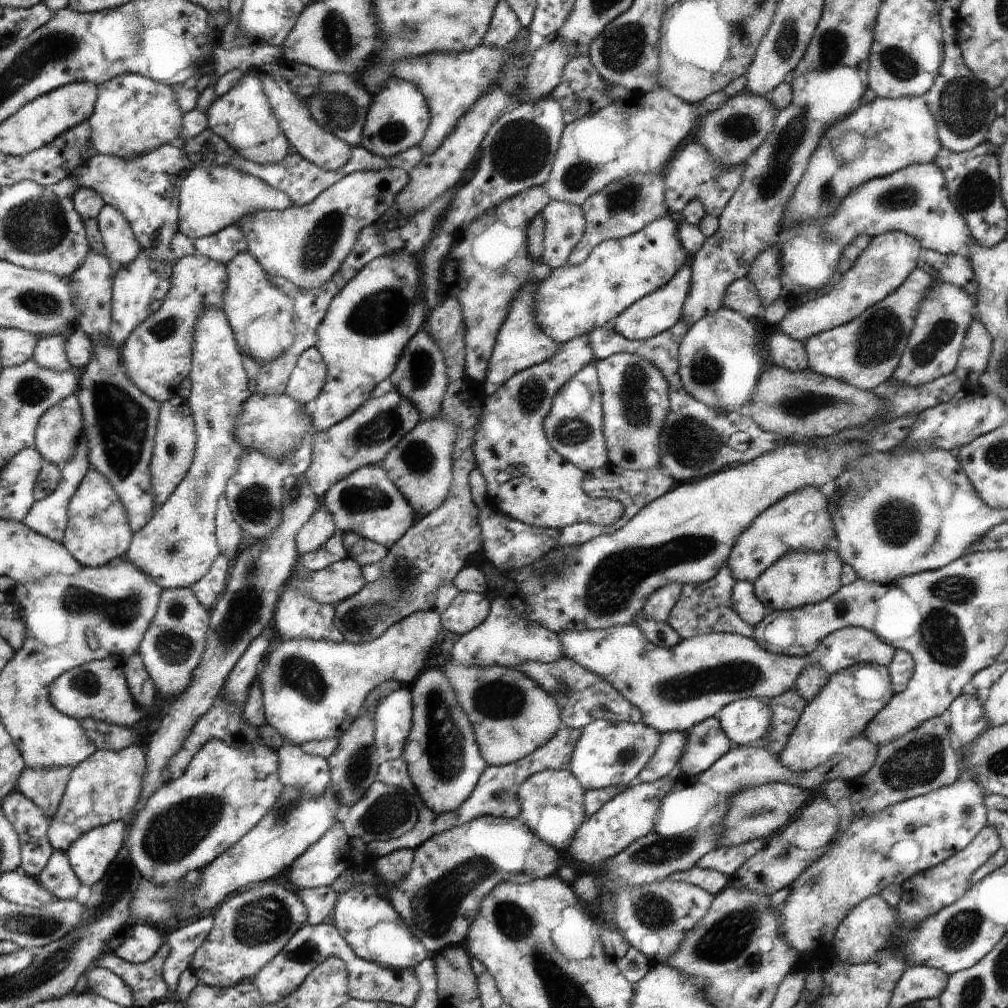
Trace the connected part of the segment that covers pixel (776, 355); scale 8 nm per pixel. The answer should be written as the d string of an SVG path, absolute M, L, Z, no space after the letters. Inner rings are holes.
M784 332L774 333L769 346L774 365L791 371L801 371L810 365L806 343L796 340Z

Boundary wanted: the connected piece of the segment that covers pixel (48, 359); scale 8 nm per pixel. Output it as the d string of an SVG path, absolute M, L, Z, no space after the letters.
M66 335L41 338L34 359L47 369L60 372L72 370L72 363L67 355L67 340Z

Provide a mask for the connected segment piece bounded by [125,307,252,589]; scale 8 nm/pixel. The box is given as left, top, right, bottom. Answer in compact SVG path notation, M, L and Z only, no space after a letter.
M207 307L197 319L193 335L191 393L187 399L195 419L200 446L196 446L196 466L184 479L184 486L171 494L156 510L149 524L133 533L131 545L125 554L142 571L152 574L160 587L175 589L191 587L198 582L220 555L215 535L217 502L225 496L228 481L239 472L239 463L245 444L237 431L245 404L250 398L249 378L244 367L244 356L235 341L234 331L224 311Z

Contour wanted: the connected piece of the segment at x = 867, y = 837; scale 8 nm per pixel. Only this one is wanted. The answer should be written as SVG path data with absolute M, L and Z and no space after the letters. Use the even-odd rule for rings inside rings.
M960 764L959 780L950 786L902 801L878 814L861 818L850 815L846 826L837 832L828 852L804 869L796 880L796 886L790 886L790 892L780 907L780 928L789 944L800 956L819 945L830 944L847 913L859 902L874 894L881 894L890 884L901 886L903 881L910 880L915 874L924 873L966 849L987 825L984 797L983 787L971 778L967 767Z

